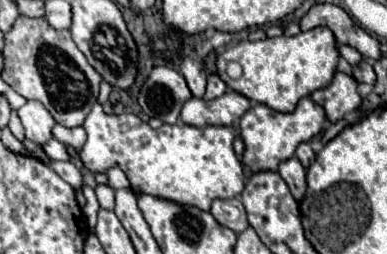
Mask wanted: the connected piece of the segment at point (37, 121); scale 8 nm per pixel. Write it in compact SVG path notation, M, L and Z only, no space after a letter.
M27 101L27 105L23 105L19 109L19 117L21 117L21 123L25 127L25 135L27 135L29 141L47 143L53 137L51 131L55 127L55 119L43 107L43 103L39 103L39 101Z

